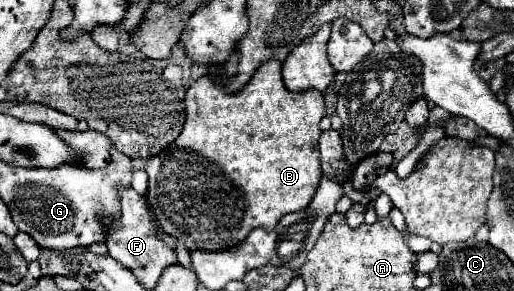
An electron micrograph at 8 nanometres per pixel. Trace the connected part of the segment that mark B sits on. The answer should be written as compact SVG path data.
M267 61L235 95L227 95L213 77L199 77L185 97L187 121L181 135L159 155L147 161L147 199L165 233L179 239L189 251L223 251L239 245L257 229L275 229L287 213L301 211L313 199L321 179L317 139L319 121L325 117L321 93L289 93L281 81L281 65Z

